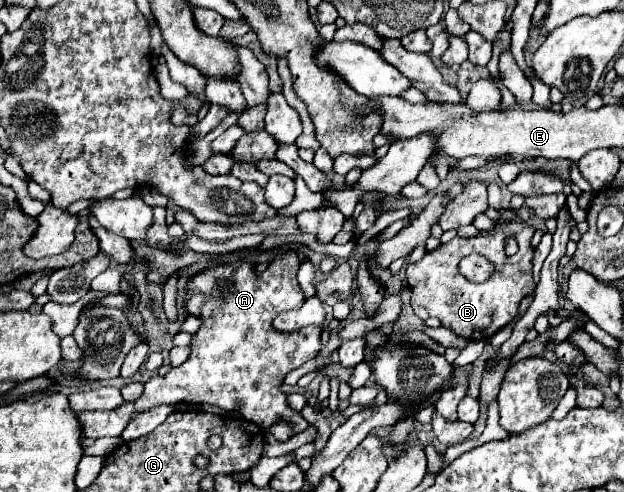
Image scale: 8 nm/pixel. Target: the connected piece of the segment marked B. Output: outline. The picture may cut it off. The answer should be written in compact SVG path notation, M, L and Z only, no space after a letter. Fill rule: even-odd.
M499 223L495 231L491 233L481 233L479 237L473 237L473 239L467 239L467 237L455 237L451 239L449 243L441 243L435 251L427 253L421 261L417 263L409 263L407 265L407 285L411 287L411 307L415 311L417 317L421 319L427 319L427 317L437 317L441 321L443 327L451 329L453 333L469 339L469 341L487 341L493 333L497 333L499 329L503 329L505 325L509 325L517 315L519 315L519 303L533 293L535 289L535 279L533 279L533 265L531 265L531 259L533 259L533 247L531 247L531 235L535 233L535 229L527 223ZM513 235L517 237L517 243L519 243L519 251L517 255L513 257L507 257L505 255L505 239ZM469 253L481 253L485 255L491 265L495 267L491 277L485 281L485 283L471 283L467 281L461 273L459 273L459 261L463 257L467 257Z

